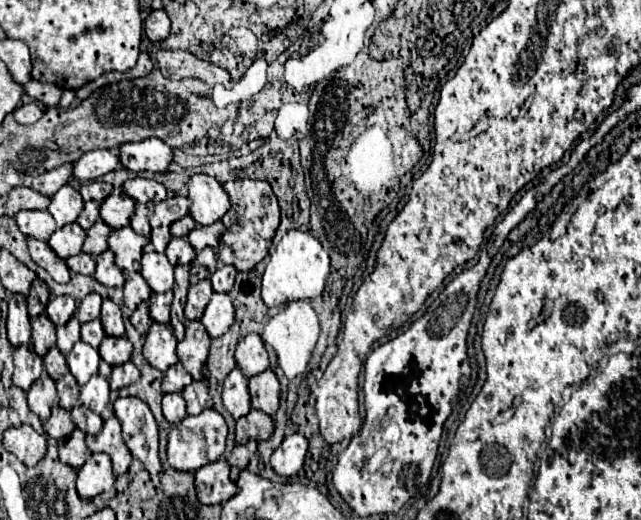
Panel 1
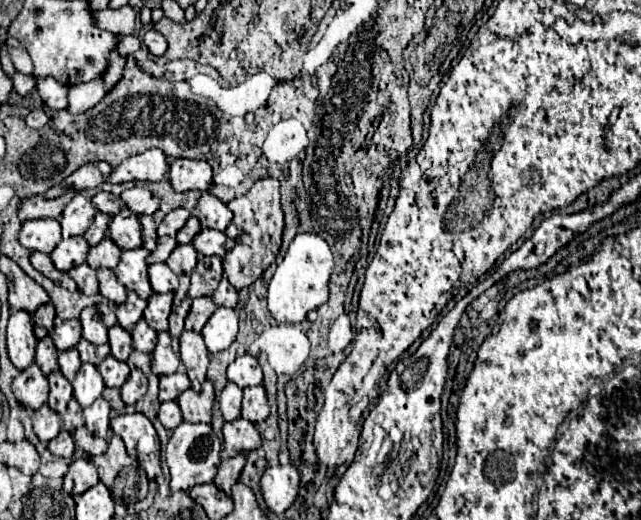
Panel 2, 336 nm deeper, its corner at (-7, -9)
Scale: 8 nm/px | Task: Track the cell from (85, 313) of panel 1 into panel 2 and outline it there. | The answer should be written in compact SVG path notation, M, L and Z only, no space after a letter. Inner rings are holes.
M107 302L89 306L79 316L83 326L83 338L91 344L105 344L107 342L107 330L115 326L117 318L115 312L109 308Z

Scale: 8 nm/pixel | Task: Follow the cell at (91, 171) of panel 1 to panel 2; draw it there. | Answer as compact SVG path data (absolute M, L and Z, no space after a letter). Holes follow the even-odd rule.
M153 148L153 150L145 150L143 154L123 160L121 166L117 166L113 170L109 182L113 182L113 184L121 184L121 182L129 182L129 180L159 182L165 178L167 172L169 172L167 156L163 154L163 150Z

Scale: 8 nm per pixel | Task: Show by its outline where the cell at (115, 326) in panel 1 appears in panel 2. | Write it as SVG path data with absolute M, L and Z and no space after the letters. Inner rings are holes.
M113 326L109 330L109 346L111 346L111 356L125 362L133 350L131 334L127 330L123 330L121 326Z

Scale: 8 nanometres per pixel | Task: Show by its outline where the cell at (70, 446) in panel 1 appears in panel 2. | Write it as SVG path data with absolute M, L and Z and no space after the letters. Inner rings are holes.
M79 458L69 466L69 472L65 474L65 492L71 496L83 494L85 490L89 490L91 486L95 486L99 482L97 470L93 466L91 460Z

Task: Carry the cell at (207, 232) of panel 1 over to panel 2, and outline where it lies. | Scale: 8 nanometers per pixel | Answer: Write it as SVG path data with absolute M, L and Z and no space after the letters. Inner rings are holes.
M203 228L195 238L193 238L193 246L199 254L203 256L225 256L231 248L233 248L233 240L227 238L223 232L217 230L209 230Z

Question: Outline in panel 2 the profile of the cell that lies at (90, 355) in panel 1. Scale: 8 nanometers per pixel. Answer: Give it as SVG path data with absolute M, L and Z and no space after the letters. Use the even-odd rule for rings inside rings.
M81 364L75 380L73 380L73 396L75 400L85 408L89 404L93 404L101 392L103 392L105 384L103 378L99 374L99 370L93 364Z

